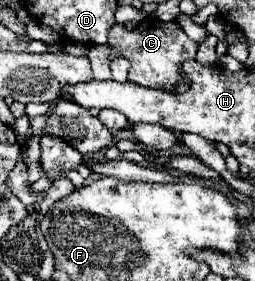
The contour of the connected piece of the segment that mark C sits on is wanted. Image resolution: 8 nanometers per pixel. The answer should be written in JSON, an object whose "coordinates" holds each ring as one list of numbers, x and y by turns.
{"coordinates":[[155,17,143,19,131,33,119,23,113,25,109,31,109,45,113,47,111,59,115,55,123,55,125,59,131,61,131,69,129,69,129,81,131,83,151,87,151,89,167,89,167,91,171,91,175,87,175,83,179,81,177,67,185,59,193,59,197,53,197,43,187,41,187,37,181,31,177,21,163,23]]}

